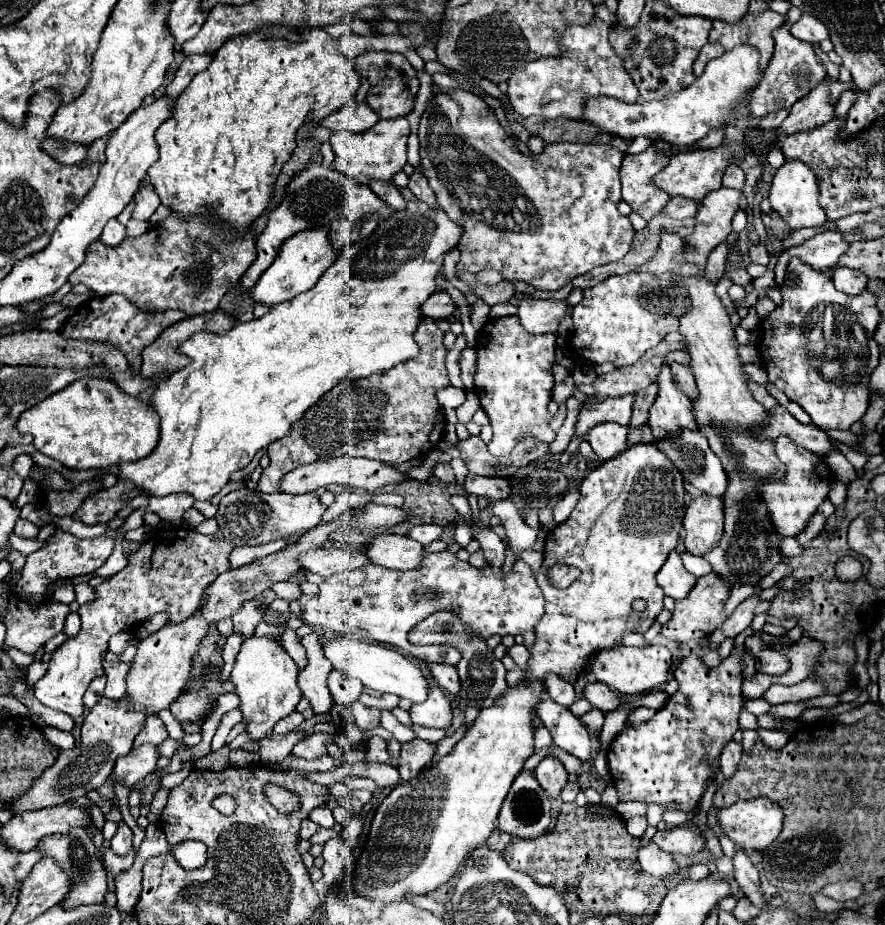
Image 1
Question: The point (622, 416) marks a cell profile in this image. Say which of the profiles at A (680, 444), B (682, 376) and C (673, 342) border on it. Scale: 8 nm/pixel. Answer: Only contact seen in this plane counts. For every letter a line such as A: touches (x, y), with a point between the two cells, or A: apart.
A: apart
B: apart
C: touches (610, 397)

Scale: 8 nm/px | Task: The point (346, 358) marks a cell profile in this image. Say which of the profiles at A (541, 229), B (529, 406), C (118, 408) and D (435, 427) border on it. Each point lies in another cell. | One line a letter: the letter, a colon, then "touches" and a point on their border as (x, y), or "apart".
A: touches (452, 221)
B: touches (476, 339)
C: touches (158, 440)
D: touches (353, 379)

